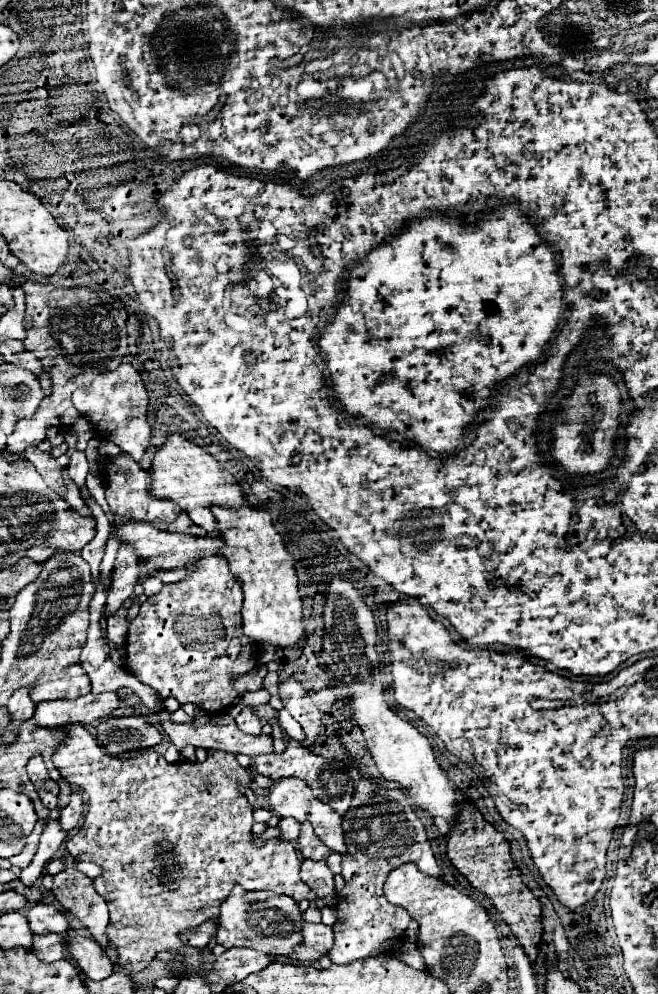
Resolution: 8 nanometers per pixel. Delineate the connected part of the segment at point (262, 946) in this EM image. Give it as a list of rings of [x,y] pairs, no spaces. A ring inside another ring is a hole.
[[[239,883],[233,885],[229,897],[221,903],[219,921],[247,921],[247,947],[263,953],[287,957],[303,943],[305,919],[297,901],[287,895],[275,895],[273,891],[245,891]]]

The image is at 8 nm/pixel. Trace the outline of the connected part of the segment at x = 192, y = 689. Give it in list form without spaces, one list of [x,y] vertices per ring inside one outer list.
[[[201,553],[197,557],[197,571],[193,571],[193,575],[187,575],[177,583],[165,585],[157,595],[149,597],[141,605],[139,615],[129,623],[125,659],[127,671],[135,675],[141,683],[153,687],[161,695],[161,699],[175,697],[179,703],[201,705],[205,713],[223,713],[237,697],[237,691],[231,687],[231,677],[243,675],[259,665],[259,651],[249,639],[245,639],[245,643],[241,645],[241,653],[237,659],[229,659],[225,655],[227,643],[233,637],[245,637],[241,633],[241,605],[243,593],[237,579],[229,571],[227,559],[223,555]]]

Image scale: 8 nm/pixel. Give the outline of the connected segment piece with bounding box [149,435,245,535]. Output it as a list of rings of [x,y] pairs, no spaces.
[[[171,435],[165,445],[157,451],[153,465],[151,465],[151,493],[159,499],[173,499],[181,505],[183,511],[191,517],[191,521],[199,527],[203,527],[209,535],[217,533],[217,519],[211,513],[211,507],[241,507],[245,503],[245,493],[241,489],[241,483],[219,465],[219,461],[209,455],[199,445],[187,441],[181,435]]]

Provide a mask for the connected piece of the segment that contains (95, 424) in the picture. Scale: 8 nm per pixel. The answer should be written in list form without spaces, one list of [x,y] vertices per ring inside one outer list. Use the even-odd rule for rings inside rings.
[[[121,363],[115,371],[105,371],[103,375],[97,375],[97,379],[93,379],[87,389],[77,389],[73,393],[73,405],[89,421],[93,433],[99,439],[115,443],[135,461],[141,461],[151,443],[151,427],[147,421],[149,395],[141,373],[135,371],[131,363]]]

